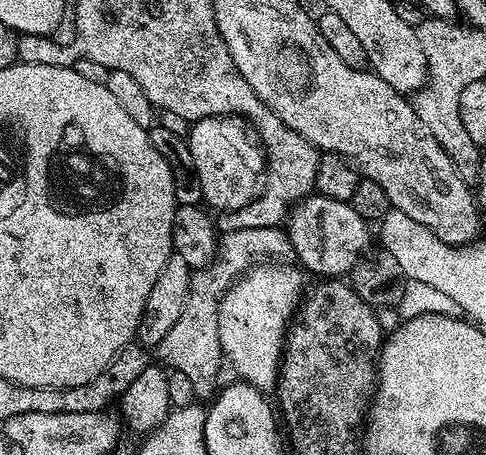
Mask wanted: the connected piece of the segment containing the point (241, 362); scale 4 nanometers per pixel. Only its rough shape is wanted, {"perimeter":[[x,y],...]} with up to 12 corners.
{"perimeter":[[258,263],[220,303],[222,356],[270,391],[302,300],[294,263]]}

